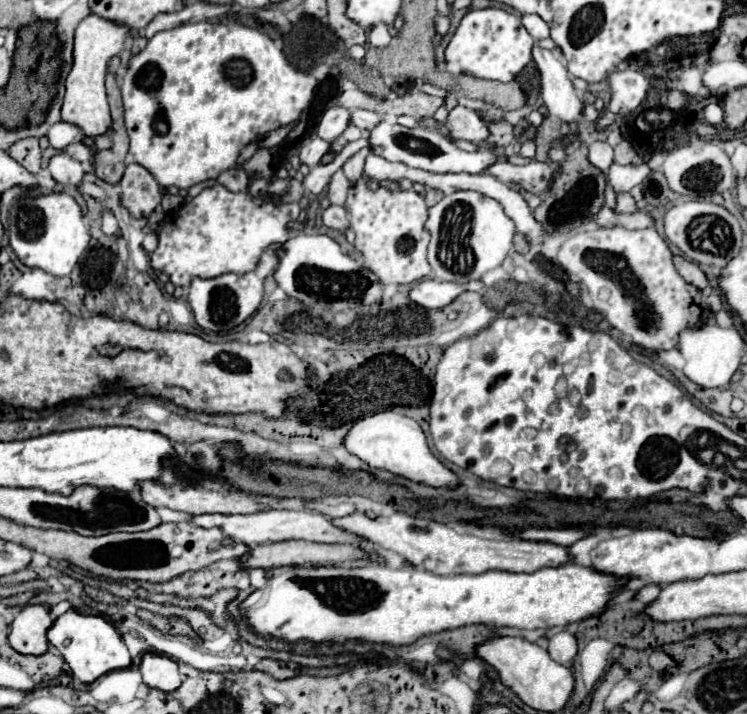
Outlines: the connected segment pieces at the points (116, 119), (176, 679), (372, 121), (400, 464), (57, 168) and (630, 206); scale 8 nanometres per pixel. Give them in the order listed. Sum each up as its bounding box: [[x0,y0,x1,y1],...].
[[93,75,129,183],[139,653,181,693],[351,109,381,131],[343,411,461,489],[49,153,85,185],[617,193,637,213]]

